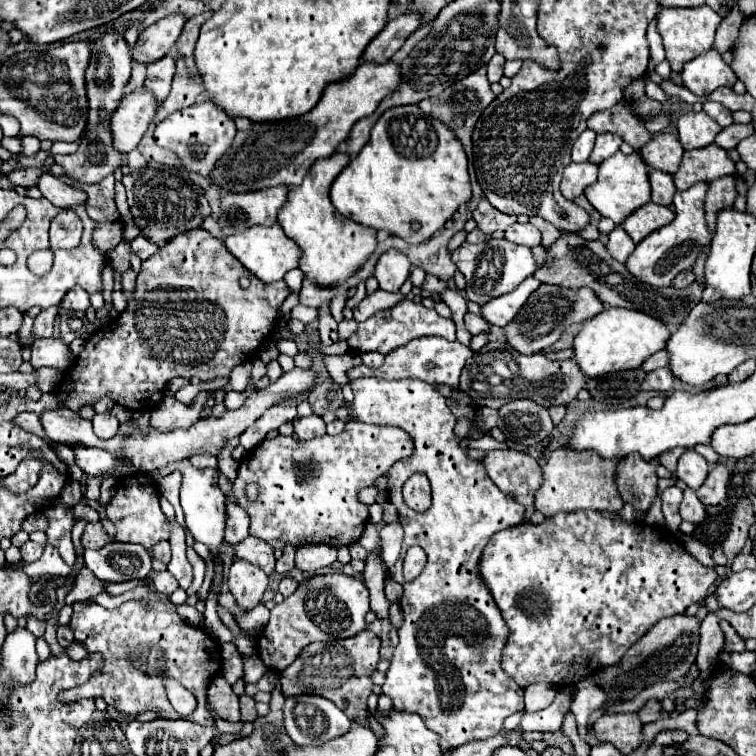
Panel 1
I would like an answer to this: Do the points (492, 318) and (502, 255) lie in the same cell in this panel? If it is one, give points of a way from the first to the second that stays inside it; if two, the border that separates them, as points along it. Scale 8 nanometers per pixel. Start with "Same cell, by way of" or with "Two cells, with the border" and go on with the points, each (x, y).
Two cells, with the border (481, 306), (487, 304), (489, 300), (513, 292), (513, 290), (519, 287), (519, 284), (533, 276)

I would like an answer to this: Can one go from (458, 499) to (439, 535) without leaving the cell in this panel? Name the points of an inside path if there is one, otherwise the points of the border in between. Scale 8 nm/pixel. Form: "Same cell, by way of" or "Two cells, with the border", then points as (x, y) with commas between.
Same cell, by way of (454, 527)

